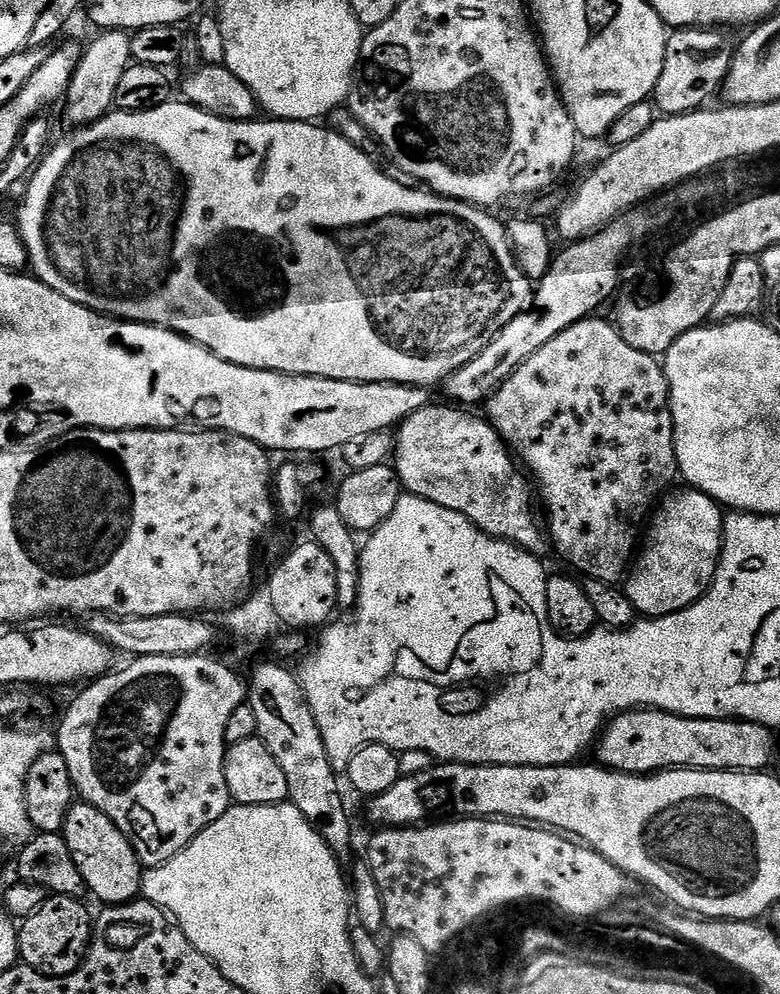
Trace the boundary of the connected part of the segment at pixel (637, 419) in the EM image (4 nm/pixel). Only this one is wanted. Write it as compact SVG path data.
M596 319L579 320L574 326L564 330L558 338L548 342L540 352L533 354L510 378L504 380L499 388L487 397L486 419L488 423L495 426L497 434L515 453L519 463L534 477L535 483L538 485L539 499L541 496L545 506L548 507L546 528L550 536L550 531L552 531L551 539L554 541L554 548L557 548L580 571L580 574L607 584L616 584L625 579L626 573L633 563L634 553L637 551L638 541L641 539L642 529L646 524L646 517L657 507L661 497L673 487L671 484L678 480L676 431L672 421L672 406L668 399L668 379L664 373L663 363L657 357L634 350L634 346L630 346L630 342L622 339L620 329L616 327L615 323L608 321L607 324L604 320Z

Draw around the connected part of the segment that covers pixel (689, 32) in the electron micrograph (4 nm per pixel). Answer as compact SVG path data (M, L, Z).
M678 28L669 35L666 42L665 64L661 77L658 78L654 93L654 107L657 113L665 116L681 116L687 112L697 111L709 103L712 95L719 93L724 87L724 80L732 65L734 40L727 36L727 31L714 28Z

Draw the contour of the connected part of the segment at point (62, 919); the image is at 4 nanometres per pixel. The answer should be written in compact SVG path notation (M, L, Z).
M49 895L48 900L18 928L20 960L42 976L68 976L80 966L92 946L92 916L83 899L74 896Z

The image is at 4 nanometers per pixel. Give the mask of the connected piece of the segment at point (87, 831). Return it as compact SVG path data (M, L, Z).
M73 803L62 835L66 846L70 846L74 866L78 866L82 874L85 889L89 893L93 892L101 900L101 905L131 904L141 895L145 869L126 834L122 834L122 830L118 830L118 826L114 826L114 822L110 822L110 818L102 814L102 810L92 804Z

